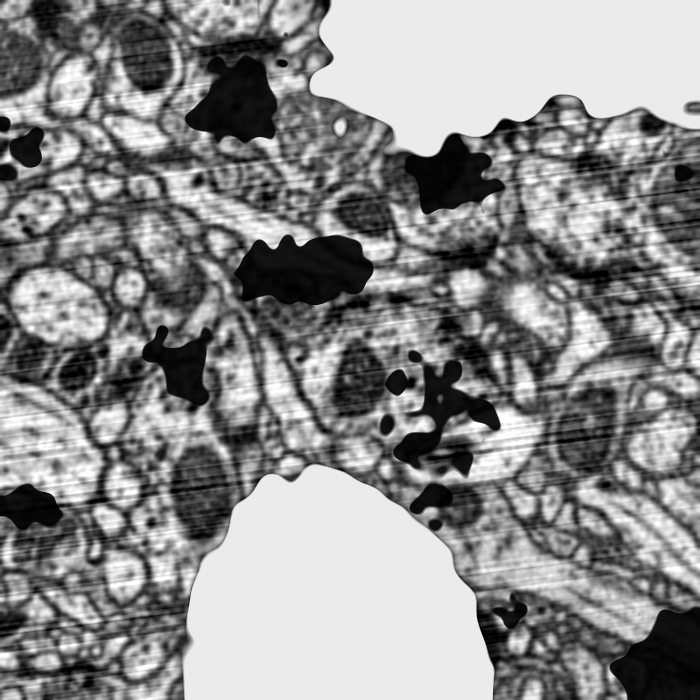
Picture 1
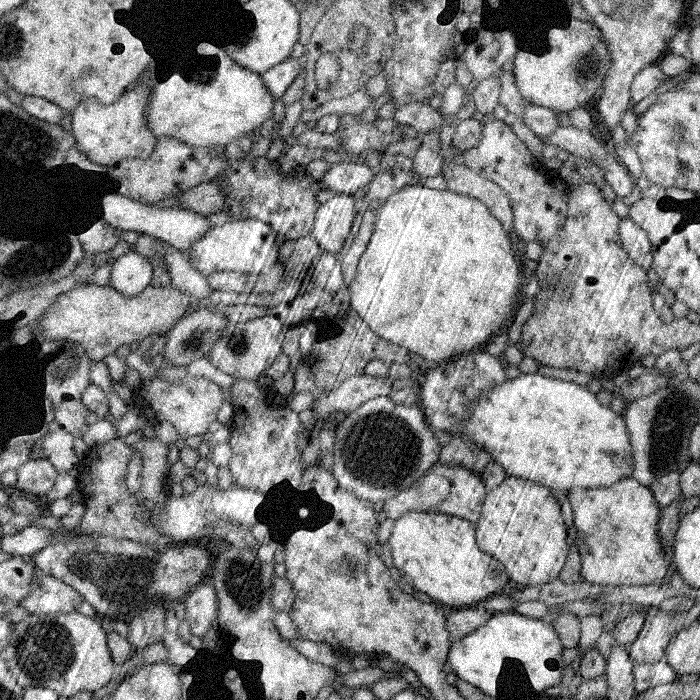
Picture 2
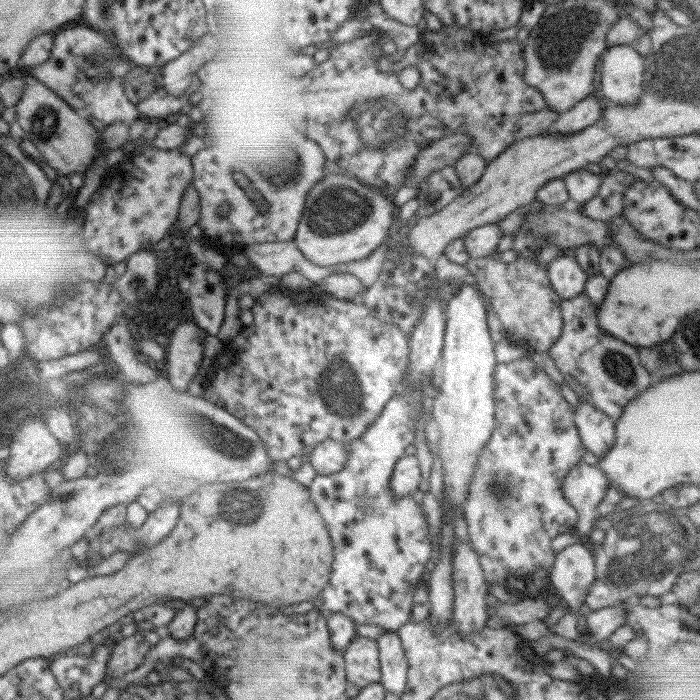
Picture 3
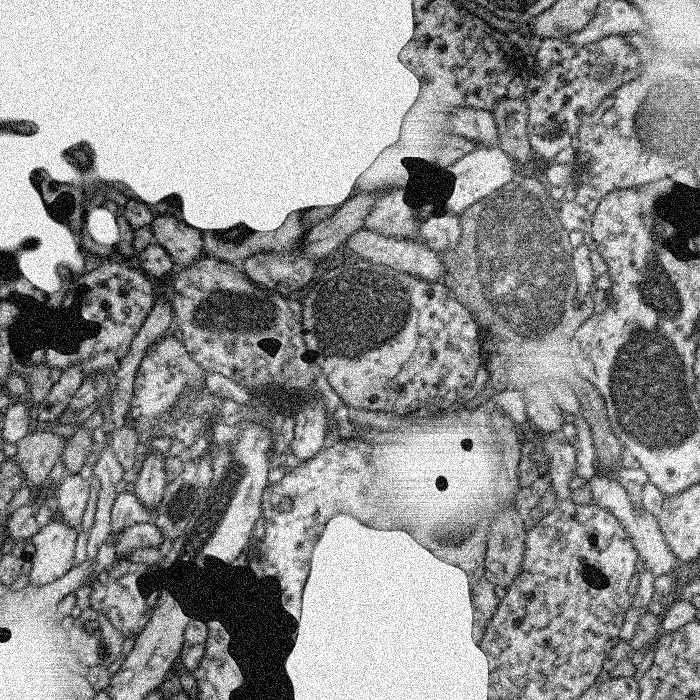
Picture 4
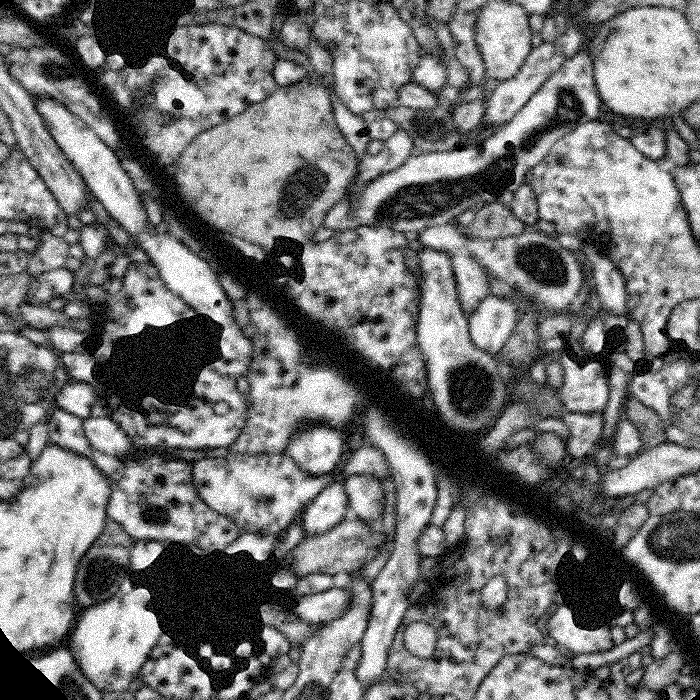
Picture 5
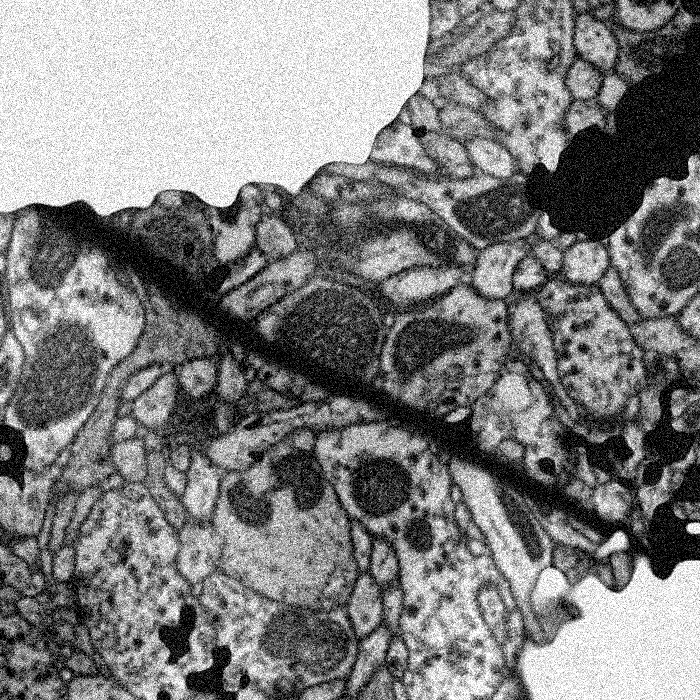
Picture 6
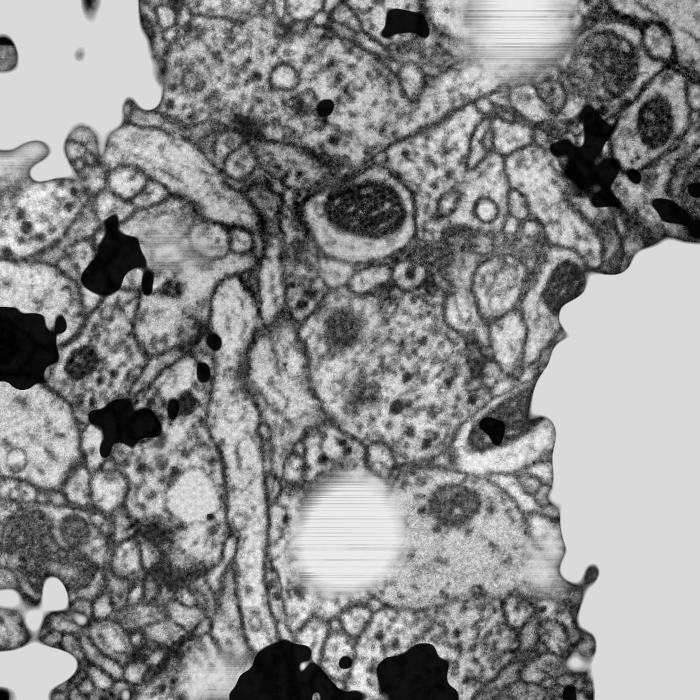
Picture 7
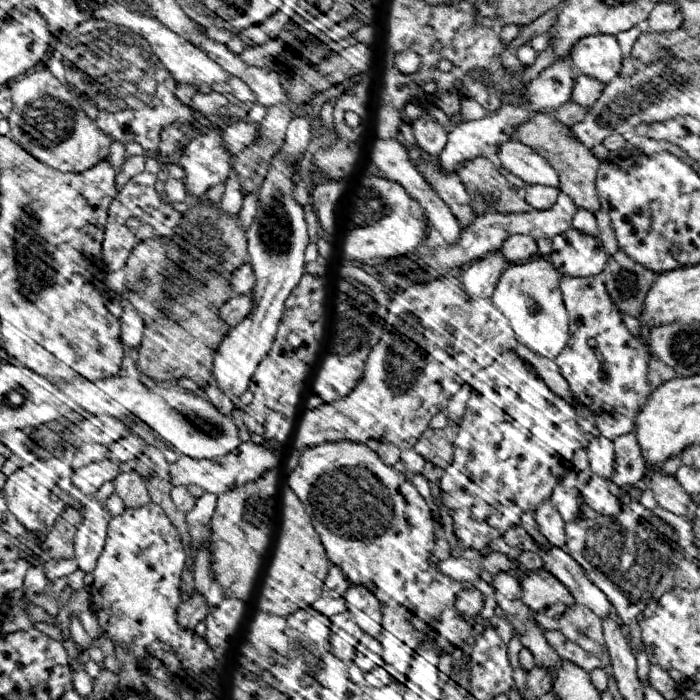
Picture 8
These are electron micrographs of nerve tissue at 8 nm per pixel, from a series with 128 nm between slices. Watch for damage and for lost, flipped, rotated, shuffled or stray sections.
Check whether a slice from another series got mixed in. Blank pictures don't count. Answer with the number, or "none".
2

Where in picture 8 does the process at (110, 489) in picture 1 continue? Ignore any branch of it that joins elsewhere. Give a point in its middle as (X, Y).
(595, 494)

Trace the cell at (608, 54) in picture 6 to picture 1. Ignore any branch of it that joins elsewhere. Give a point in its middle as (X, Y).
(72, 86)

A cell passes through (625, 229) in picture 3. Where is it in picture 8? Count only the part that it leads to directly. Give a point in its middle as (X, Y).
(577, 169)

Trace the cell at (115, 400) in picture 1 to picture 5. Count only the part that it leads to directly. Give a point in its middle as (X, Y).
(102, 433)

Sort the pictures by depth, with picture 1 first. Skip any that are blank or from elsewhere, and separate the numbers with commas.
1, 3, 7, 5, 8, 6, 4

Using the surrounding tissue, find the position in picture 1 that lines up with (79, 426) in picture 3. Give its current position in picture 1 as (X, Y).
(620, 426)

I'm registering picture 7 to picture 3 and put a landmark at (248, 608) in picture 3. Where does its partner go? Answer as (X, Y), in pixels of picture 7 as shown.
(451, 608)

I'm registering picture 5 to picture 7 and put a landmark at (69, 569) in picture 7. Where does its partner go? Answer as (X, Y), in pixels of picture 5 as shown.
(3, 364)

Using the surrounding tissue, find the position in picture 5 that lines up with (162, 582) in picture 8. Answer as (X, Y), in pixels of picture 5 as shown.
(338, 58)

